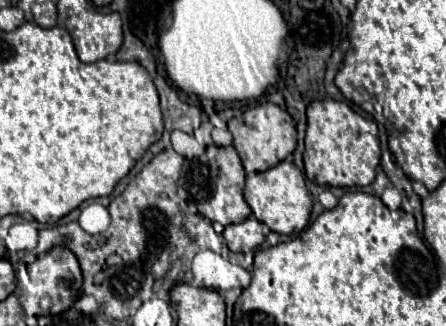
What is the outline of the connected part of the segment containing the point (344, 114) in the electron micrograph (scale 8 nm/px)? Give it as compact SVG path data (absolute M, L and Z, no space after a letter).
M332 98L314 100L308 106L308 128L306 128L306 150L304 170L308 180L320 186L368 186L374 182L376 166L380 162L380 140L378 128L372 120L356 114L346 102Z

